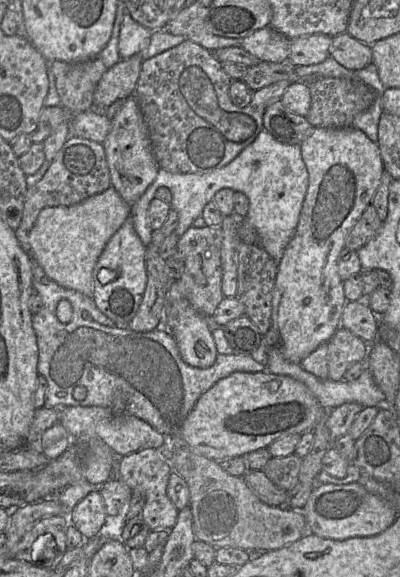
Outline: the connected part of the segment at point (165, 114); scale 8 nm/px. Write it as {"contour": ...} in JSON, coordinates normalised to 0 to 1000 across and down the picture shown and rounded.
{"contour":[[[475,69],[355,106],[338,168],[360,199],[400,293],[430,300],[518,300],[560,289],[640,241],[660,224],[663,189],[678,177],[700,172],[728,146],[708,139],[633,158],[628,177],[613,185],[595,185],[573,165],[580,140],[528,88]]]}

